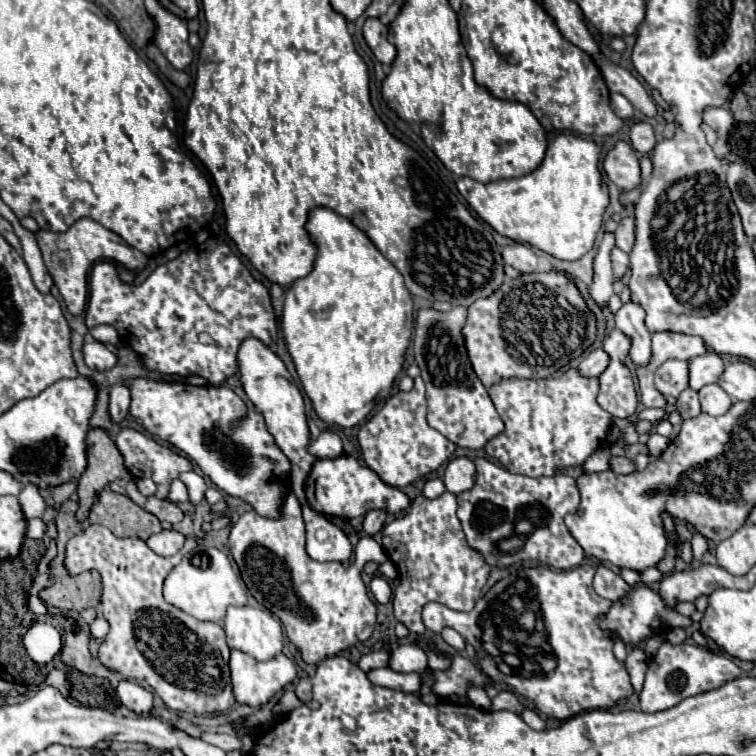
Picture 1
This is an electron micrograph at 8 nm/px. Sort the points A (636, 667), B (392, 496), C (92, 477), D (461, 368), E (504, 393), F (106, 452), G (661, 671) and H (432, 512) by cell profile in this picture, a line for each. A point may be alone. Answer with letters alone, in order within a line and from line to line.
A
B
C F
D
E
G
H

